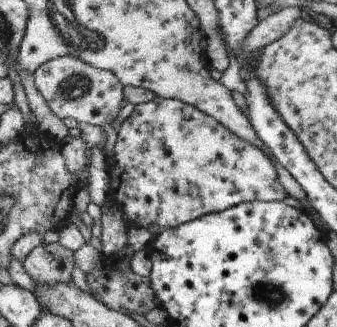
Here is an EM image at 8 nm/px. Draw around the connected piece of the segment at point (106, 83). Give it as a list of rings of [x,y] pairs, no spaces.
[[[69,55],[46,61],[35,71],[33,79],[38,92],[45,97],[49,109],[52,109],[59,119],[69,117],[79,123],[111,125],[121,111],[124,85],[117,76],[105,69],[87,65],[77,57]]]

